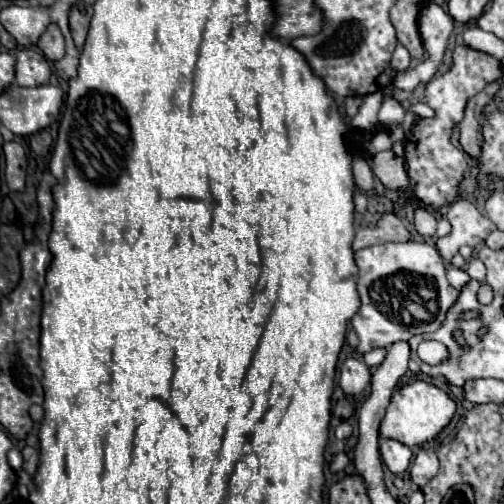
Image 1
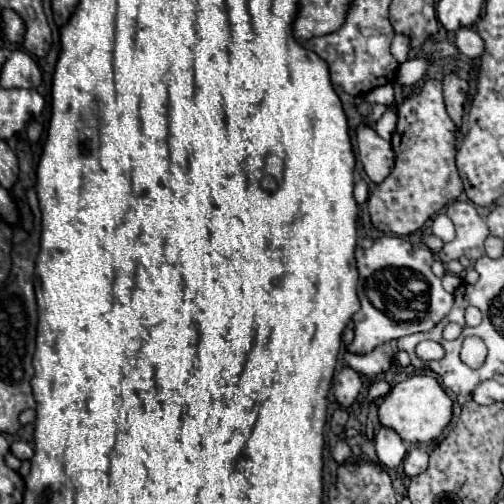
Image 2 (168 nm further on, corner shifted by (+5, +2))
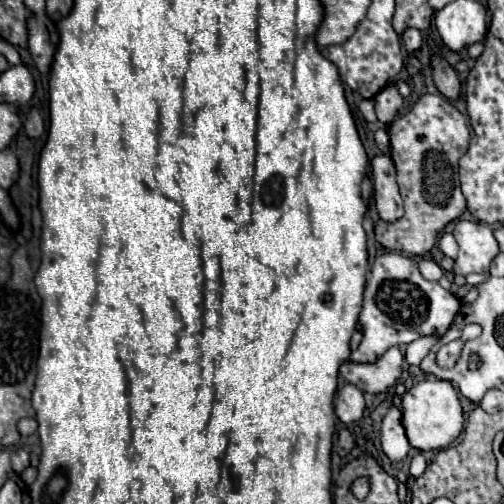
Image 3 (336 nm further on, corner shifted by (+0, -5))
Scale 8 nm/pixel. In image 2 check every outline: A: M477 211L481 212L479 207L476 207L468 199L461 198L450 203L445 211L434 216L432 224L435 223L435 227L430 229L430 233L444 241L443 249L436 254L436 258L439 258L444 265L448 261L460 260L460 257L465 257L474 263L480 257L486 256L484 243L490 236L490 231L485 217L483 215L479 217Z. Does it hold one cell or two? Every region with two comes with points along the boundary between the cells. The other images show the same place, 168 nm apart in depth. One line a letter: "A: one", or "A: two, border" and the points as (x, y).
A: two, border (445, 211), (444, 213), (452, 223), (455, 235), (452, 240), (444, 243)

